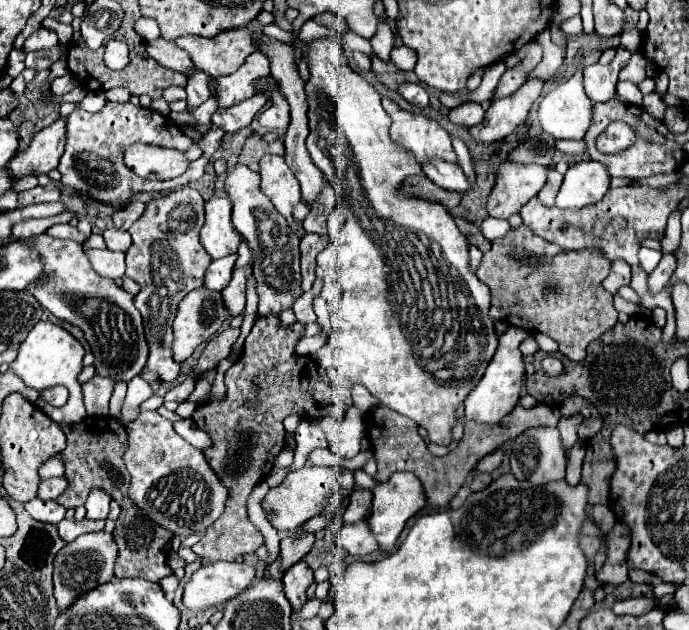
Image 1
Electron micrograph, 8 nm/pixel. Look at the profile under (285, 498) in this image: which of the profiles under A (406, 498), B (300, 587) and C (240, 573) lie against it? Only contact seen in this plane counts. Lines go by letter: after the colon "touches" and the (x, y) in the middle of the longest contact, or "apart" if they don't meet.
A: apart
B: apart
C: apart

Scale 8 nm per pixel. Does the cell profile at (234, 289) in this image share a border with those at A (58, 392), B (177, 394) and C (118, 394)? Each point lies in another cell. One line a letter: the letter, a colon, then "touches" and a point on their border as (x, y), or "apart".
A: apart
B: apart
C: apart

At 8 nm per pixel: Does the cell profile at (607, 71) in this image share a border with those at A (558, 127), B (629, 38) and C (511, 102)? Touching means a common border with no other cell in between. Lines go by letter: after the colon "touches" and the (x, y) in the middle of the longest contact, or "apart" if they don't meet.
A: touches (584, 87)
B: touches (626, 49)
C: apart

